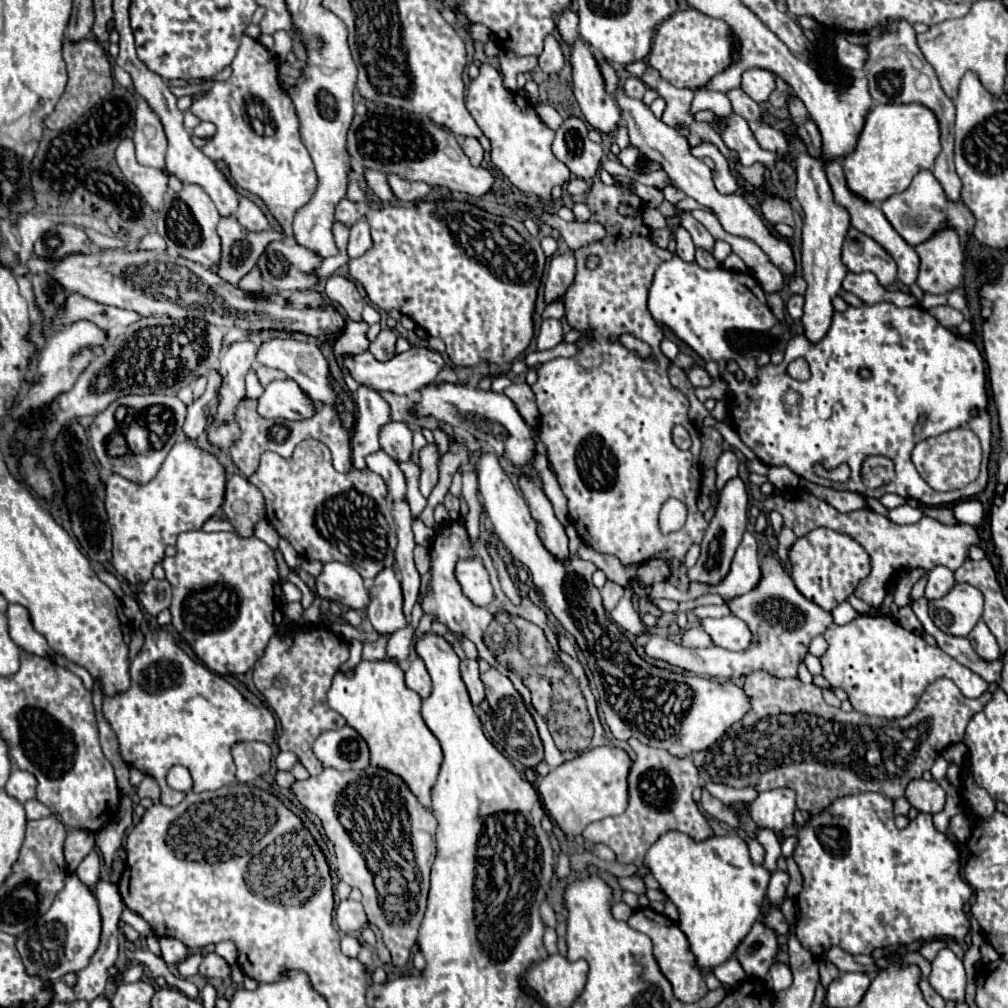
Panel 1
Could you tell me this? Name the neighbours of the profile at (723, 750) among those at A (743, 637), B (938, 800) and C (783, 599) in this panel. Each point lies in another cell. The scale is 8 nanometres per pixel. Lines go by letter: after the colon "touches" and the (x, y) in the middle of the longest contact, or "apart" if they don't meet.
A: apart
B: touches (909, 781)
C: touches (771, 674)

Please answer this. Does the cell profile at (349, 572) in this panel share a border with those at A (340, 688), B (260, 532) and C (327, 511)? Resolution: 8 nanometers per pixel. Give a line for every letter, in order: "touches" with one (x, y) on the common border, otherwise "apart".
A: apart
B: apart
C: touches (348, 565)

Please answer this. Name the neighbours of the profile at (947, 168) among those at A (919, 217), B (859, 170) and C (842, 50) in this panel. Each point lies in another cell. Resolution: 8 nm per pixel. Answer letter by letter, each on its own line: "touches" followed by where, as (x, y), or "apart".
A: touches (943, 187)
B: touches (930, 109)
C: touches (851, 42)

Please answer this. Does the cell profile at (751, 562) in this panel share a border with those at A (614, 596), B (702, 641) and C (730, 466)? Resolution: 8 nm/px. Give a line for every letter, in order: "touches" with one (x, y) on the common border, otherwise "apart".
A: apart
B: apart
C: apart

